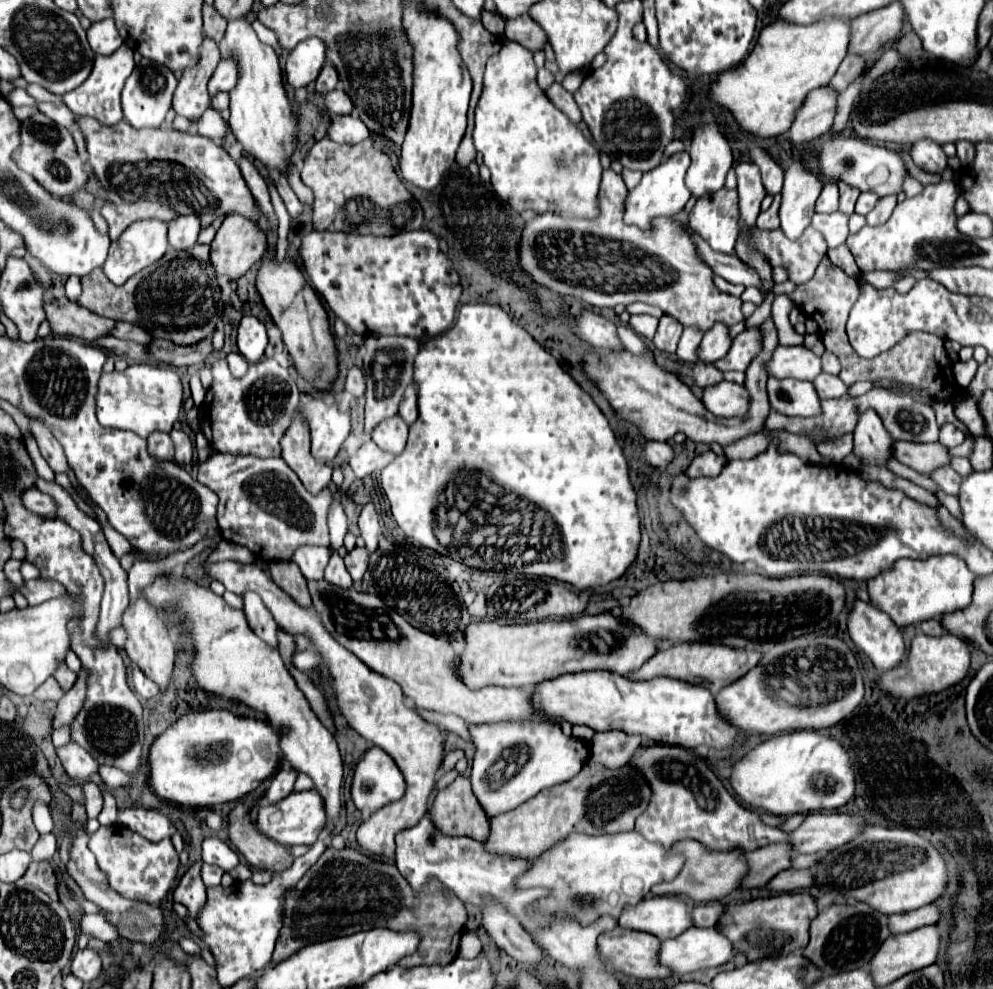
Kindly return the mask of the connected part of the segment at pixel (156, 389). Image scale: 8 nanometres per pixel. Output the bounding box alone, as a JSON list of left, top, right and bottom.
[97,364,183,438]

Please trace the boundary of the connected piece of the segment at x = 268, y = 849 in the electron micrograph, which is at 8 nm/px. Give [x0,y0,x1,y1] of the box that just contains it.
[229,802,289,872]

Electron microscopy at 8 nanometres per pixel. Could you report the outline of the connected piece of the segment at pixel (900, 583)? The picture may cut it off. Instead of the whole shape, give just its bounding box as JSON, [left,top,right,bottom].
[867,554,977,628]

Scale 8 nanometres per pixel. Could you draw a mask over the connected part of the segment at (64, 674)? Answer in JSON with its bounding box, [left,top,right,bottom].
[53,664,77,692]

